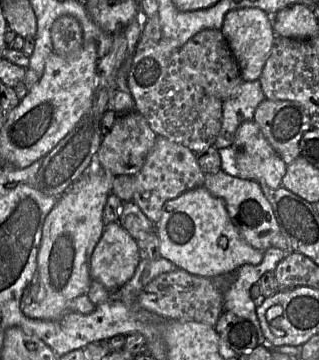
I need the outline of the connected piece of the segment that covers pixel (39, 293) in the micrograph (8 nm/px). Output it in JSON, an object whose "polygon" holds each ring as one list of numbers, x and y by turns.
{"polygon":[[94,156,88,172,85,170,64,194,57,197,56,204,44,221,36,281,29,286,21,301,26,317,59,320,70,312,70,303,75,298,88,294,93,282,90,259,105,228,103,210,112,193,114,178]]}

